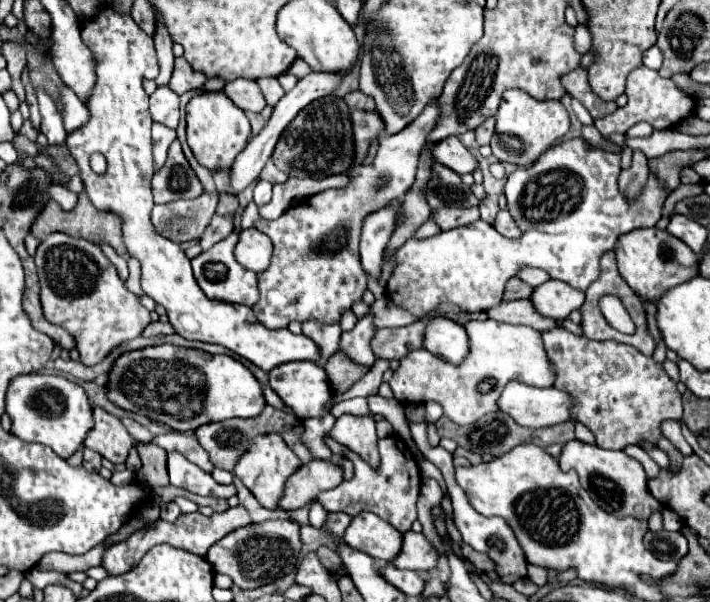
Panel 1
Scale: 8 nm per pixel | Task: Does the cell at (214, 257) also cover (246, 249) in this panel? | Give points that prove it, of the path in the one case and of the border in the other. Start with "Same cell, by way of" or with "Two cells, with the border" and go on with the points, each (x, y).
Two cells, with the border (239, 234), (239, 239), (234, 249), (234, 257), (242, 267), (258, 274)

